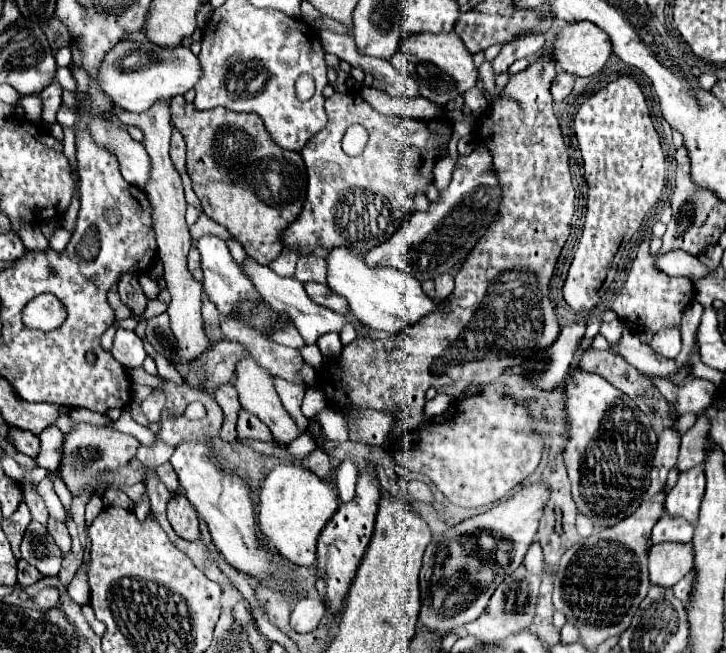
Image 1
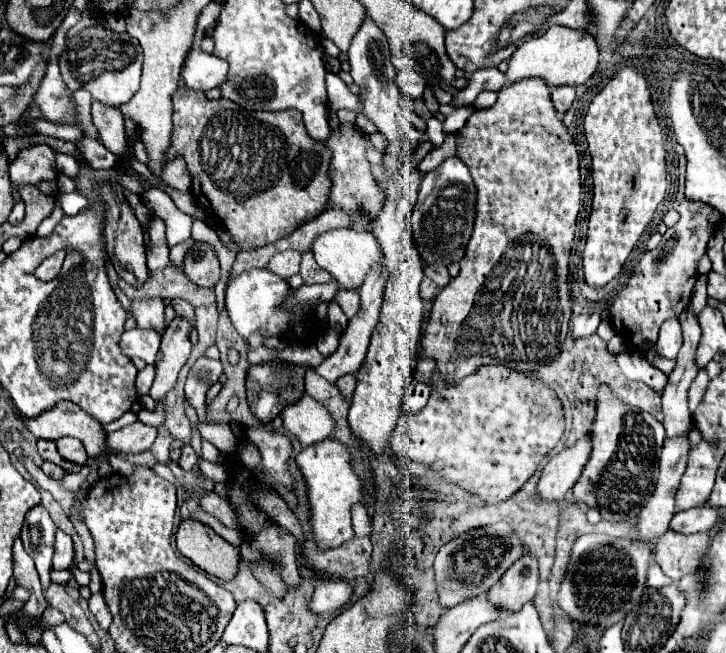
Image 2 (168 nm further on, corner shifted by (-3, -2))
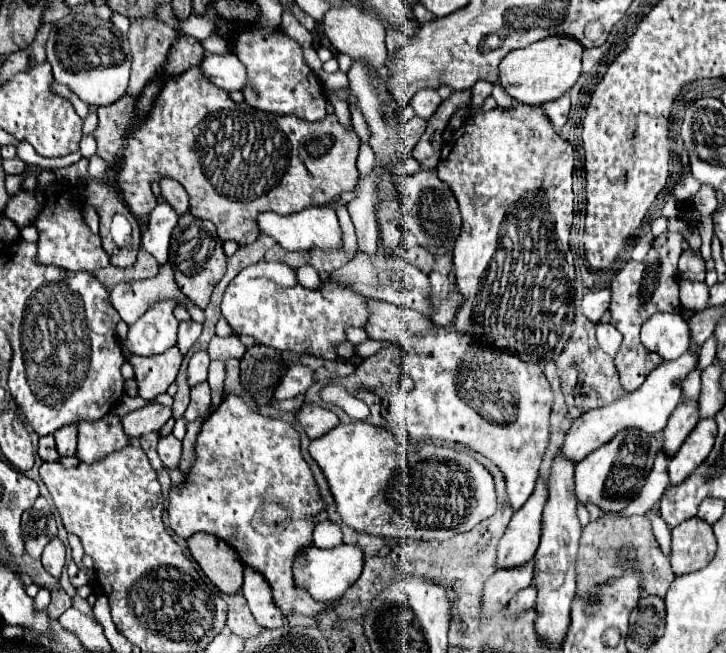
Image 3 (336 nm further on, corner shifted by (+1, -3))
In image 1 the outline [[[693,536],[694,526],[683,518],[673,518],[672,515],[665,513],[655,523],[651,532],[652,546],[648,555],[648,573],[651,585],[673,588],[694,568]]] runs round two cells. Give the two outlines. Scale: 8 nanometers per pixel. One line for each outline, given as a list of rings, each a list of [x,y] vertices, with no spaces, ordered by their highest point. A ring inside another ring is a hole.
[[[663,514],[655,523],[651,532],[651,543],[690,544],[694,536],[694,526],[683,518],[673,518],[670,514]]]
[[[692,543],[655,544],[649,550],[648,573],[651,585],[673,588],[692,568],[694,568]]]

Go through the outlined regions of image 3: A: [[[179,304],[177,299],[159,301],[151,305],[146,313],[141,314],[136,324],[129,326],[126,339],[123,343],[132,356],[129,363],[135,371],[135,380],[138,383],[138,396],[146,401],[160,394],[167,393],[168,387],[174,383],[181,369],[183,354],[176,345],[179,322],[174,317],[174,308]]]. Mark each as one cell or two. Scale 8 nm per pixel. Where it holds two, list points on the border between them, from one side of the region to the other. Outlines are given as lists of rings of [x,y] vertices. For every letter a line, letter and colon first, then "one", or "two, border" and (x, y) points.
A: two, border (175, 345), (173, 344), (162, 352), (148, 356), (138, 357), (132, 354)

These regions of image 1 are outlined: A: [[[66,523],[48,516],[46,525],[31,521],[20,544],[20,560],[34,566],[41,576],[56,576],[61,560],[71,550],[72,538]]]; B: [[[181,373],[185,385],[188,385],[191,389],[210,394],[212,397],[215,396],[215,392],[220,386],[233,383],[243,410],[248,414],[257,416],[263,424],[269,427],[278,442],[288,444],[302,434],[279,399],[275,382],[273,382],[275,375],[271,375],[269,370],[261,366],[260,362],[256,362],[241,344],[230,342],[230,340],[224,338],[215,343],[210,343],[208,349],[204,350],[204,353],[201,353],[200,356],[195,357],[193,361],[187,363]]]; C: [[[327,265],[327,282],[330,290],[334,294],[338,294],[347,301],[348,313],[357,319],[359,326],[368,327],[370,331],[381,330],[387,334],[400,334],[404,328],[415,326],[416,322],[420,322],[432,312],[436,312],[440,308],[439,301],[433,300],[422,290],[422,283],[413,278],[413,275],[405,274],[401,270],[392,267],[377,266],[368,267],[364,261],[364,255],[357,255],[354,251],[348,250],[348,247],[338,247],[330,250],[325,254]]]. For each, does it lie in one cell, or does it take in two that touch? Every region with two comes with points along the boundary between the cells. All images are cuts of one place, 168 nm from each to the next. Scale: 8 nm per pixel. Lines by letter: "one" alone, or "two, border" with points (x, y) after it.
A: two, border (46, 525), (45, 527), (54, 543), (64, 554)
B: two, border (248, 355), (242, 356), (234, 365), (232, 382)
C: one

